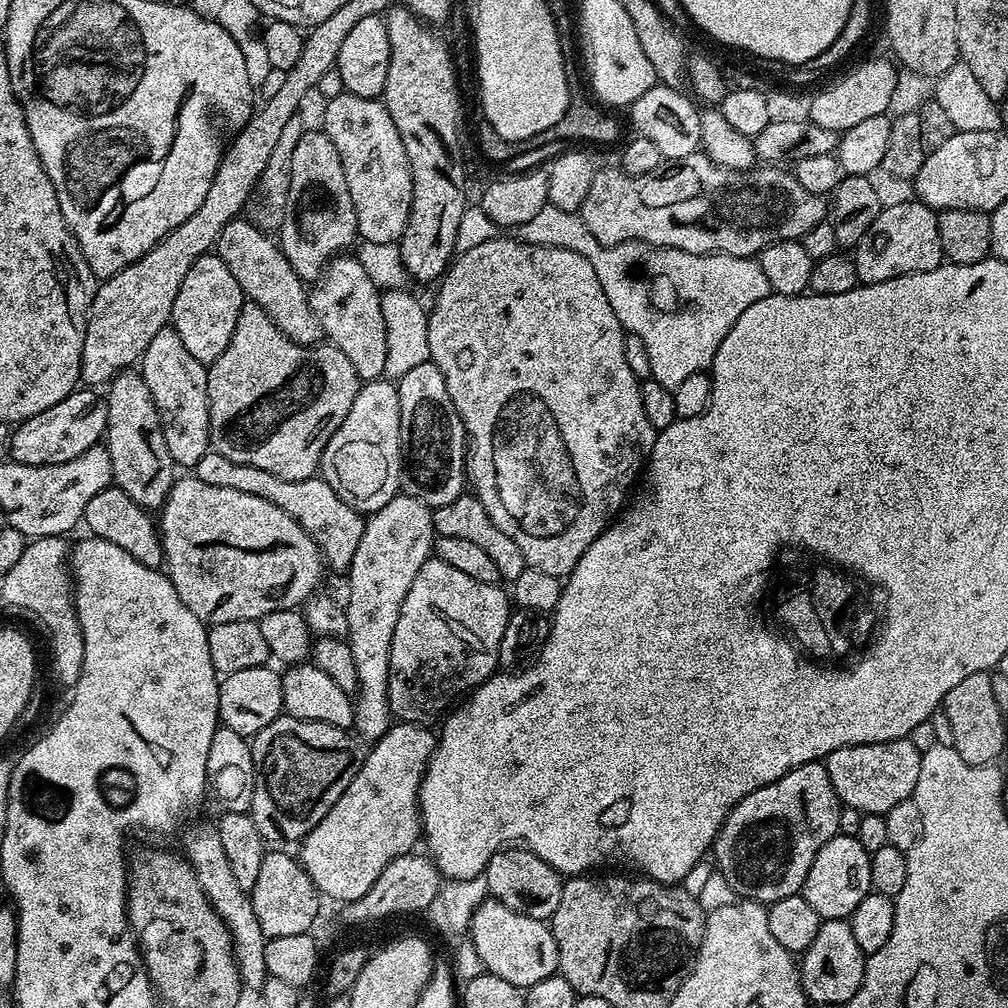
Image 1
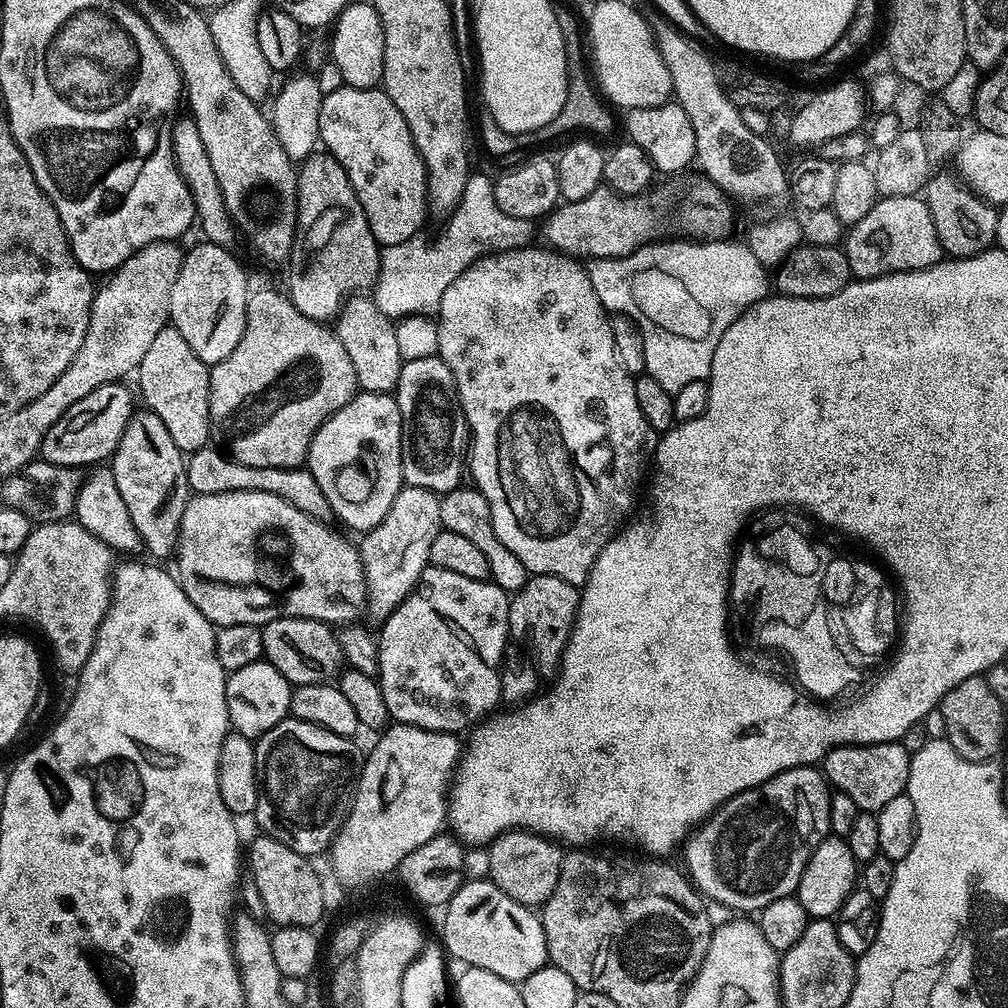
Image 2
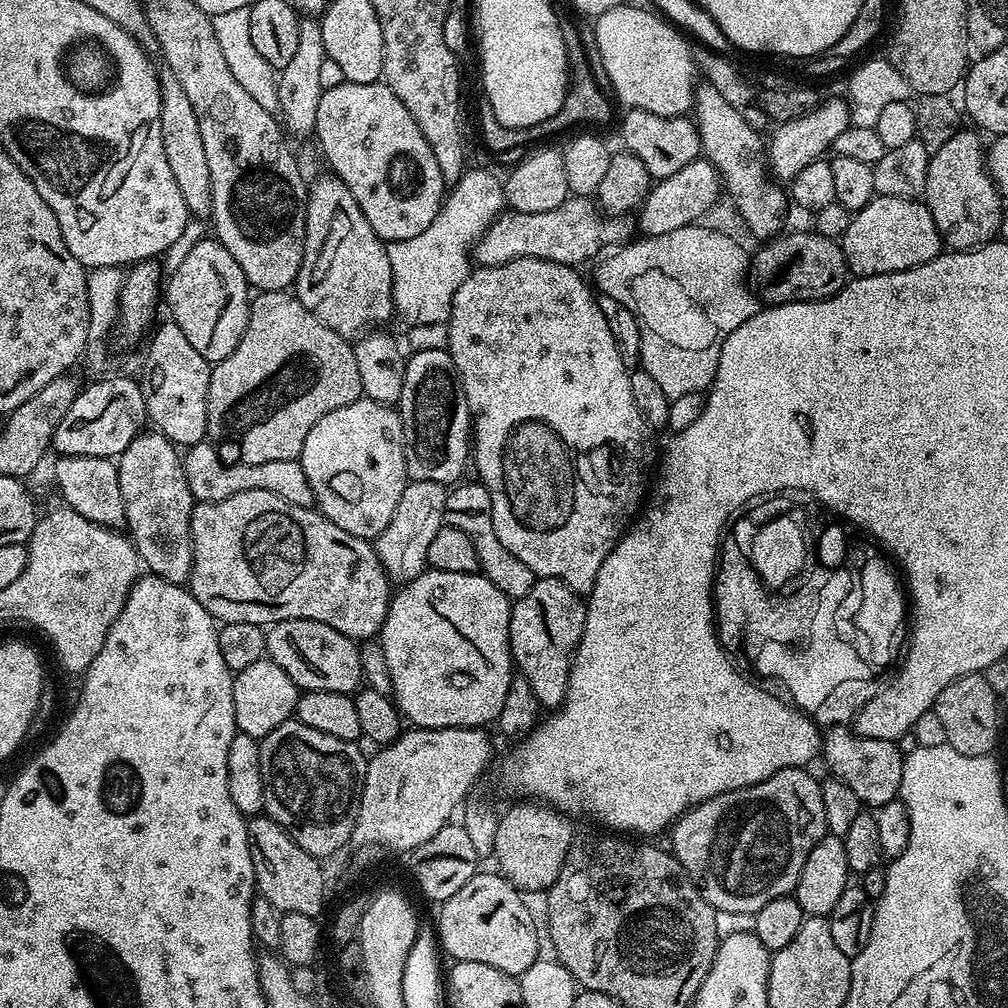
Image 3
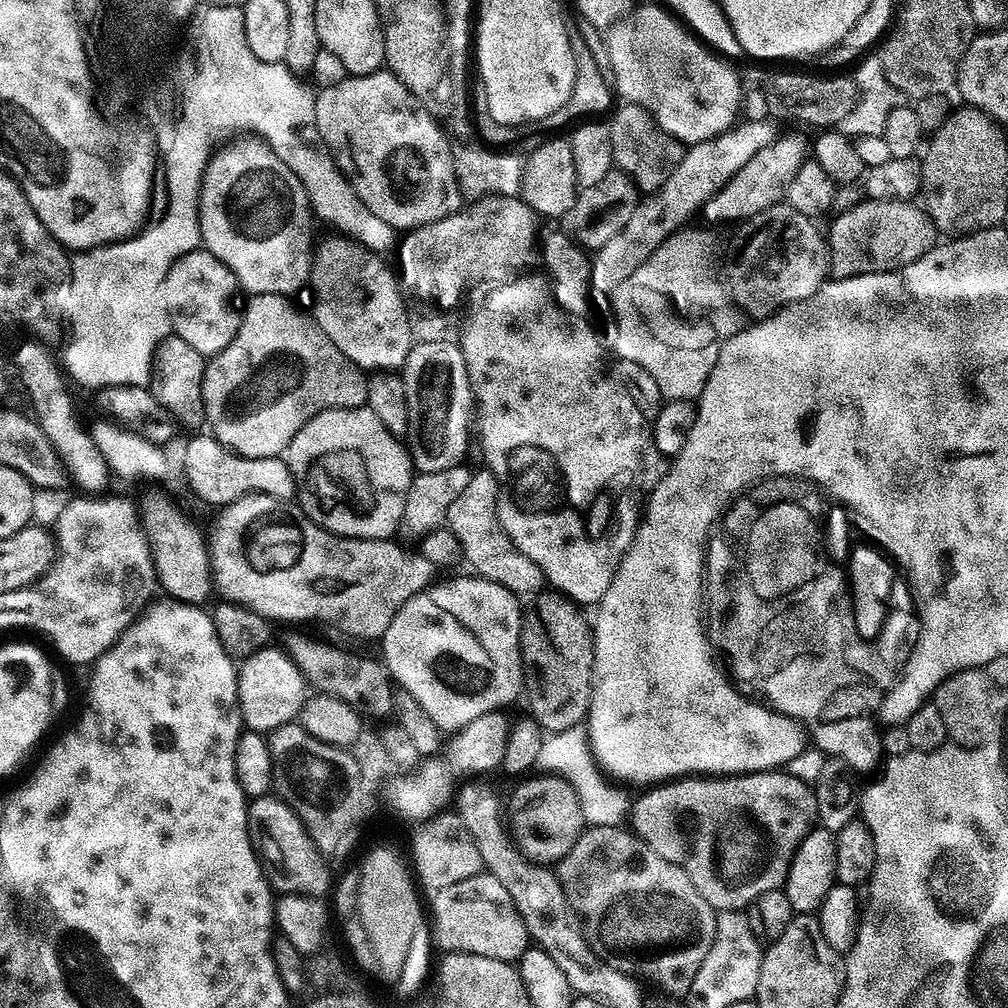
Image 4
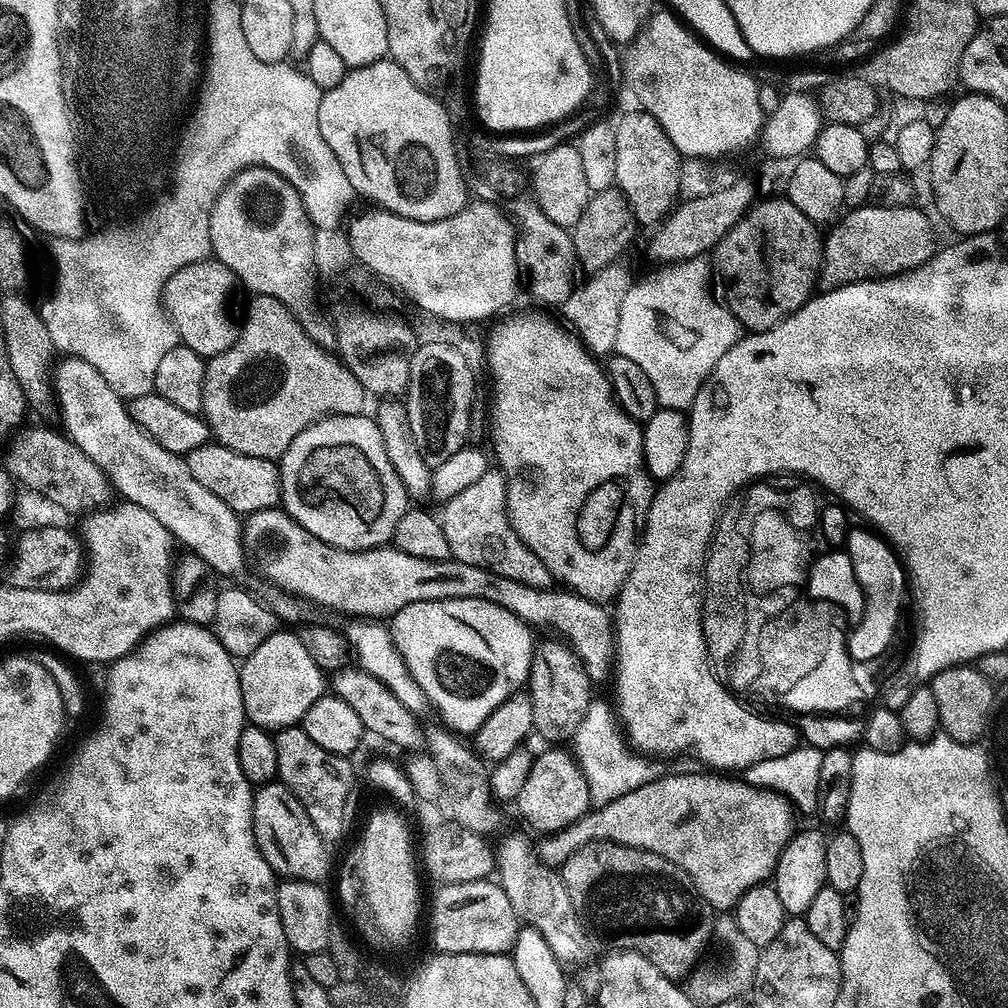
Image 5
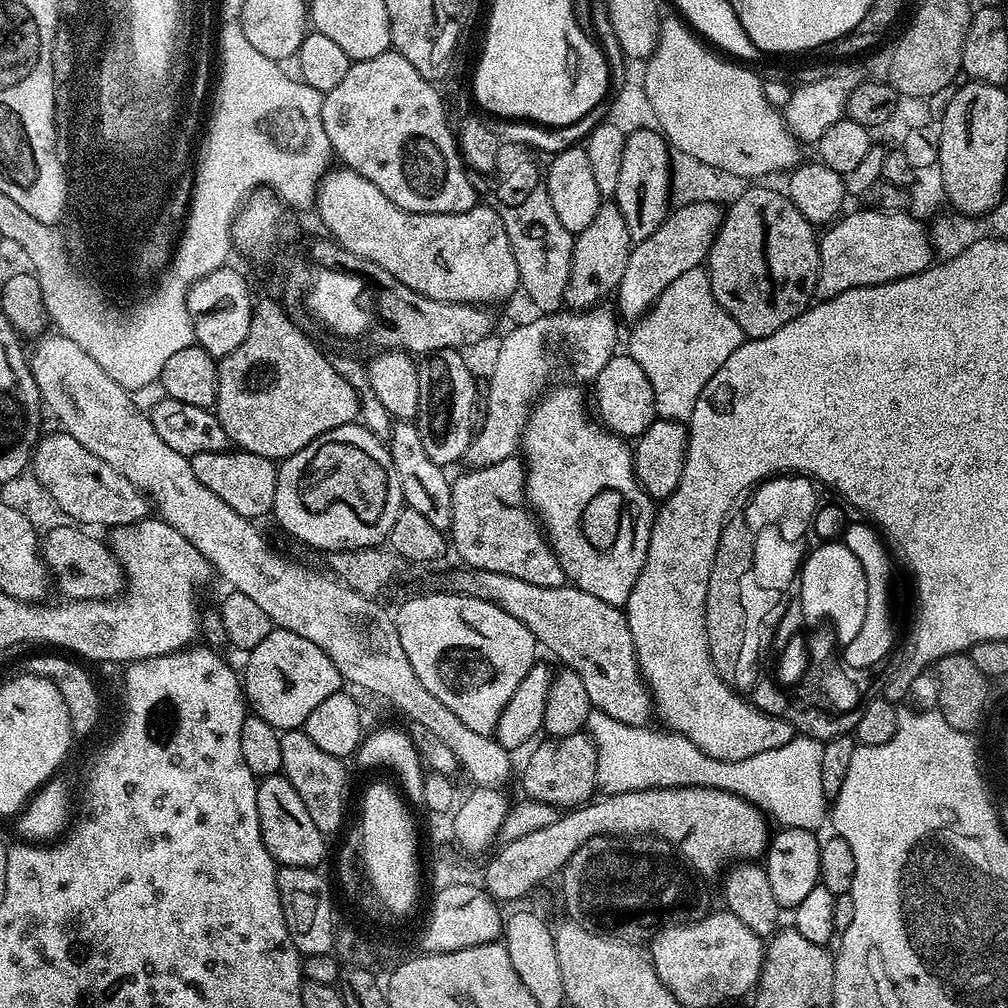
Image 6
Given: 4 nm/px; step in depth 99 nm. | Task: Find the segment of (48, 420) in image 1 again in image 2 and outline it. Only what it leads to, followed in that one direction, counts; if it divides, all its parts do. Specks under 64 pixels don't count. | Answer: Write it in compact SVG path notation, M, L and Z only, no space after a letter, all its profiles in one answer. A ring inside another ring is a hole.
M117 382L98 386L98 390L90 390L86 398L74 402L74 406L70 406L70 410L66 410L66 414L62 414L62 418L58 418L50 430L46 430L46 436L40 443L39 459L77 470L83 469L83 464L96 466L107 461L116 451L122 430L126 428L126 422L134 411L132 392L126 385Z

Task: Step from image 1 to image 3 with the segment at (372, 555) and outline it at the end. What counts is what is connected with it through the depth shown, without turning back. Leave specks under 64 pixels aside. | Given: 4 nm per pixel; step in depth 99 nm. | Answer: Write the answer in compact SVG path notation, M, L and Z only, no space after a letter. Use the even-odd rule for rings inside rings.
M412 480L405 486L390 526L386 526L386 530L382 530L382 534L374 541L376 553L388 572L389 581L407 582L419 572L425 571L428 562L426 550L430 550L434 534L438 534L438 530L445 524L444 507L447 497L445 485L438 482Z

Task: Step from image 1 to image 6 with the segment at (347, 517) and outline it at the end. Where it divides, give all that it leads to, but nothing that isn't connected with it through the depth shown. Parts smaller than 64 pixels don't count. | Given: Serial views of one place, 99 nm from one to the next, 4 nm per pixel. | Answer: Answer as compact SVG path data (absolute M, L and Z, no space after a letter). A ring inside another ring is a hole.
M225 450L222 452L203 452L190 457L194 478L210 490L210 494L218 494L230 510L249 518L269 515L274 506L274 490L276 489L277 465L273 461L262 458L258 454Z

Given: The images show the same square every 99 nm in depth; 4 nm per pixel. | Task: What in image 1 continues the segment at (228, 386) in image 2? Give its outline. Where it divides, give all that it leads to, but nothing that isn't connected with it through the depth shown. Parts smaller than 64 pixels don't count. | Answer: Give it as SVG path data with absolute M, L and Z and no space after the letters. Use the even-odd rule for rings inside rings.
M246 302L242 310L238 310L238 322L234 326L234 334L230 334L230 346L222 350L220 357L211 364L207 365L208 369L208 413L210 414L210 434L212 435L211 447L218 454L226 454L230 462L242 462L246 466L258 466L258 470L266 470L269 474L275 474L277 478L286 478L286 482L298 482L299 480L313 479L320 471L320 459L338 426L342 426L342 418L350 414L350 406L354 406L354 398L358 398L358 390L361 386L360 375L354 370L354 365L350 363L350 358L342 354L334 345L327 342L307 345L296 344L262 310L262 306Z

